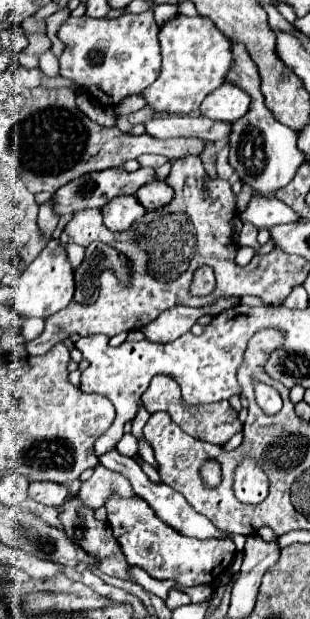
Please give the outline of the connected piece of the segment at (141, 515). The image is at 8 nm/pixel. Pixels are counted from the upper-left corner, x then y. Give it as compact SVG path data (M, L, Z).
M111 497L107 503L107 521L113 529L117 543L121 545L125 559L131 565L145 569L155 579L173 579L179 585L211 585L219 573L223 573L233 561L235 543L229 537L219 539L193 539L177 533L165 525L155 511L141 497Z

